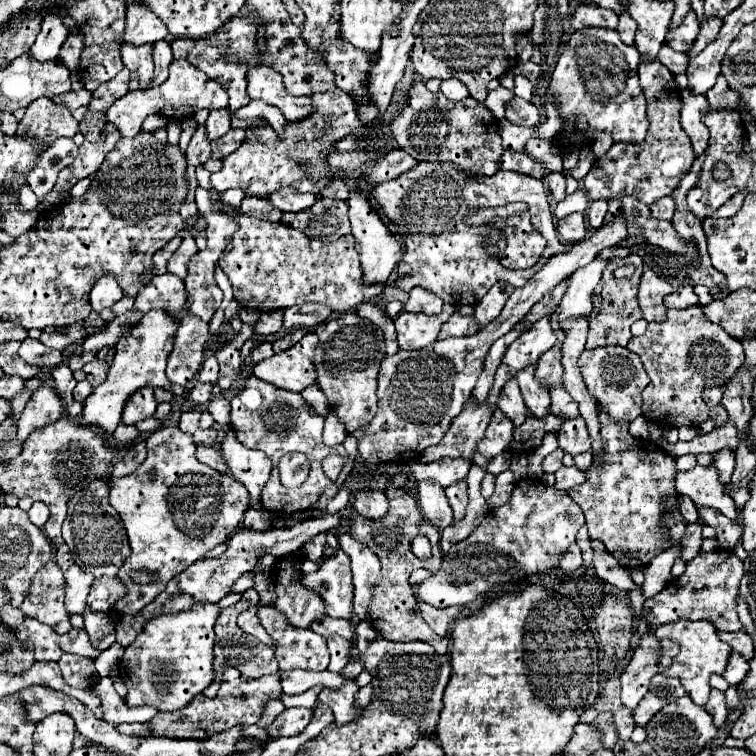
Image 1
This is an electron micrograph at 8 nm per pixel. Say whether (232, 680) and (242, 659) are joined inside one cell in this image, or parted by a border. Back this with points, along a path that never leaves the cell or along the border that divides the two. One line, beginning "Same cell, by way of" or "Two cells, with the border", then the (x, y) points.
Two cells, with the border (203, 693), (208, 698), (215, 698), (218, 695), (221, 686), (223, 671), (225, 670), (226, 666), (237, 668), (245, 676)

